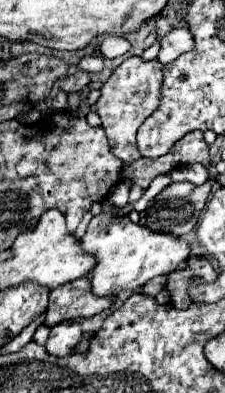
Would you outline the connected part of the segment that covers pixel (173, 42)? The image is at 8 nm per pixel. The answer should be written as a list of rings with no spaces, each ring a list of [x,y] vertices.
[[[175,28],[167,36],[161,38],[161,52],[157,58],[163,64],[169,64],[175,58],[179,58],[181,54],[193,50],[193,46],[195,46],[195,40],[193,40],[191,32],[187,28]]]

